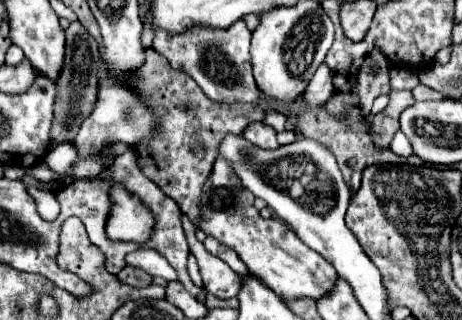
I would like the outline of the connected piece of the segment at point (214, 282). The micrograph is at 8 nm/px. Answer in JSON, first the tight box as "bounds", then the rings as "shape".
{"bounds":[181,214,241,298],"shape":[[[181,214],[181,224],[183,224],[185,232],[187,232],[187,242],[191,246],[191,252],[195,254],[195,258],[199,262],[205,290],[219,296],[219,298],[237,296],[237,292],[241,290],[241,278],[229,266],[225,266],[225,262],[211,256],[203,248],[203,242],[199,242],[195,238],[195,224],[187,218],[187,214]]]}

